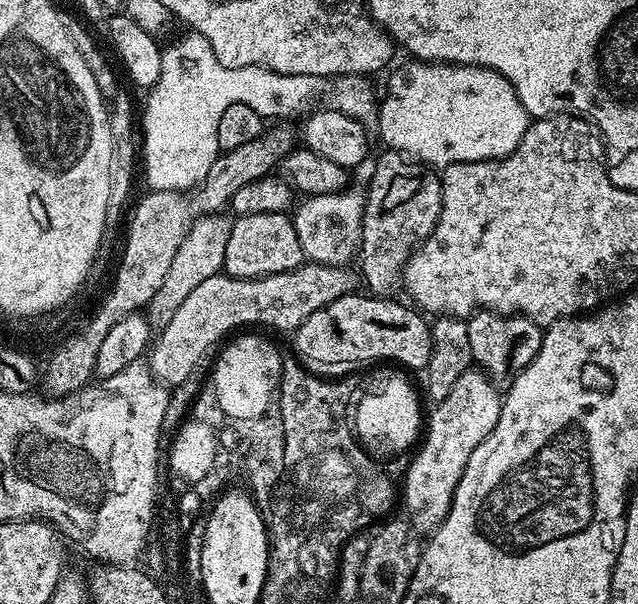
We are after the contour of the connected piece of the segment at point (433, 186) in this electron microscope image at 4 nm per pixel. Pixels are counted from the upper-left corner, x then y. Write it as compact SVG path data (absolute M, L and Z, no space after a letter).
M384 150L376 169L372 172L372 181L366 187L366 199L364 201L364 221L360 227L360 246L358 249L358 264L360 260L360 272L362 284L373 296L391 297L395 288L402 284L404 267L413 252L423 244L424 240L432 235L442 210L442 180L431 167L425 166L403 152Z

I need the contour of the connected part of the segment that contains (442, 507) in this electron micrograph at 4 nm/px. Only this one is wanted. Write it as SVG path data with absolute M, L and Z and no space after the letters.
M469 370L466 374L462 374L462 378L458 378L458 382L454 382L454 390L446 394L444 401L431 409L432 417L429 420L427 417L426 431L422 436L424 445L420 444L415 449L416 457L413 458L412 465L404 476L404 504L408 507L406 516L417 533L430 534L451 510L452 495L462 478L462 470L466 470L466 462L470 462L470 454L474 454L476 447L492 433L494 426L498 426L502 396L496 392L499 392L497 385L488 379L484 371Z

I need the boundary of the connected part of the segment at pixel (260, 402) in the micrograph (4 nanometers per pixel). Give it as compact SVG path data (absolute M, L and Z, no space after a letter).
M244 332L232 338L234 340L221 352L212 374L212 399L236 416L260 414L277 399L280 386L283 354L268 339L250 333Z

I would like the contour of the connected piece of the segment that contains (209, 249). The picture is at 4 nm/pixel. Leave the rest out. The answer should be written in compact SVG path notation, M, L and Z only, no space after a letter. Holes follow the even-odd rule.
M205 214L192 222L192 228L186 234L182 246L178 246L178 254L174 254L174 262L170 262L170 274L166 274L166 282L154 294L150 305L150 316L153 321L167 322L182 306L186 294L198 286L198 282L206 282L206 278L217 275L223 269L224 255L226 254L226 238L230 227L220 214ZM156 319L156 320L155 320Z

